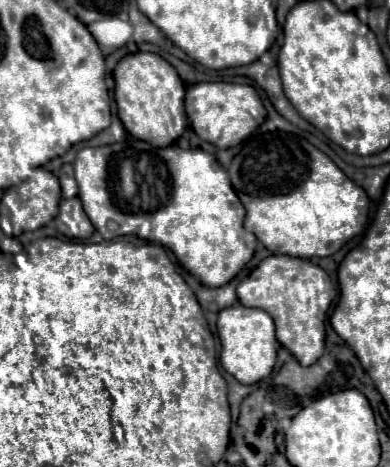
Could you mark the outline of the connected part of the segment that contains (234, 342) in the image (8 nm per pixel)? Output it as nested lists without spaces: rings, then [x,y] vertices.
[[[239,302],[223,308],[217,318],[217,334],[221,340],[221,364],[241,384],[255,384],[271,374],[277,358],[277,338],[273,318],[265,310],[247,308]]]

